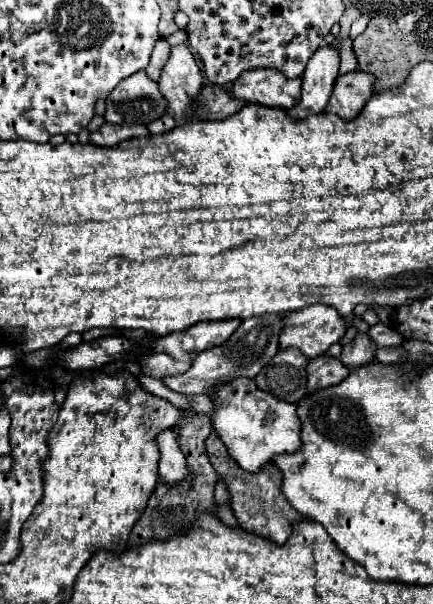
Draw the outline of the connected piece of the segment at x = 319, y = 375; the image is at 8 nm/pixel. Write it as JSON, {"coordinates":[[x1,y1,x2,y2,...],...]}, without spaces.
{"coordinates":[[321,355,309,361,307,365,307,391,313,393,315,389,323,389,335,383,341,383,351,371,335,357]]}

